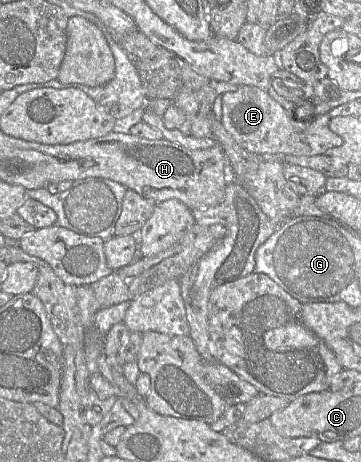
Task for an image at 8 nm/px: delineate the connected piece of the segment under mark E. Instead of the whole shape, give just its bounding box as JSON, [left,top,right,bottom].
[220,85,343,158]

